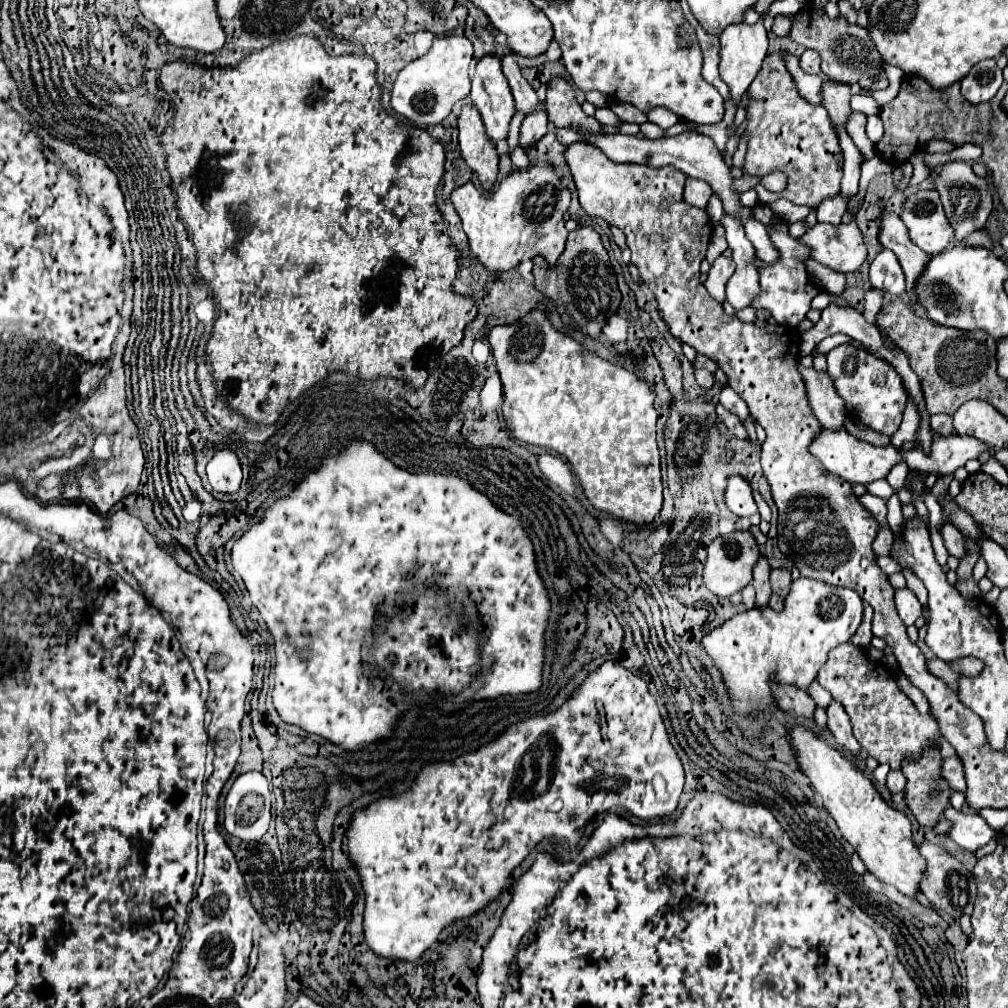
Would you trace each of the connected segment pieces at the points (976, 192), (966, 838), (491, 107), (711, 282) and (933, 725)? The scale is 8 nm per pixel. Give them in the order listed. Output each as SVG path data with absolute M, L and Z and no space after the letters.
M960 161L946 163L940 175L936 177L934 187L940 193L950 225L956 229L956 239L966 239L974 231L984 229L984 223L992 211L992 191L990 191L990 183L986 179L976 177L968 163L960 163Z
M948 807L942 817L952 823L952 827L948 831L950 839L968 851L976 851L978 847L986 845L996 835L986 825L986 821L982 821L982 817L978 813L962 813L962 811Z
M486 55L478 61L470 97L474 101L474 107L482 115L484 129L492 145L504 141L508 137L508 127L516 107L510 93L510 85L506 85L506 77L500 69L500 63L494 57Z
M720 255L708 271L708 279L706 279L704 285L710 293L710 297L716 299L718 303L726 301L726 291L724 289L726 289L728 279L732 277L732 273L734 273L734 261L724 257L724 255Z
M850 641L830 651L828 661L818 671L818 683L844 705L854 737L878 763L888 763L892 771L902 767L902 761L922 757L928 747L938 747L944 737L938 729L938 721L932 715L920 715L914 703L900 691L896 675L884 663L868 659L866 651L854 647Z

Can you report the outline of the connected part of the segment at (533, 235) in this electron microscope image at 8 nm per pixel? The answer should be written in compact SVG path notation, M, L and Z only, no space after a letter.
M534 163L530 171L512 173L506 179L502 179L502 183L496 187L496 191L488 191L488 193L480 193L472 183L466 183L466 185L454 189L450 199L452 199L456 213L462 219L464 233L470 243L470 251L476 255L476 259L488 271L508 271L536 255L542 255L548 261L548 265L552 267L566 247L568 231L564 227L562 215L570 207L570 191L566 187L564 189L560 187L560 179L548 163Z

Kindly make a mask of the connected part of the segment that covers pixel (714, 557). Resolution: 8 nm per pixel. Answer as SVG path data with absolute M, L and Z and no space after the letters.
M734 531L728 535L716 537L708 545L708 559L706 559L706 567L704 567L704 585L718 597L730 597L730 595L742 591L750 583L752 565L758 559L758 553L760 553L760 549L758 549L754 537L750 535L750 531Z

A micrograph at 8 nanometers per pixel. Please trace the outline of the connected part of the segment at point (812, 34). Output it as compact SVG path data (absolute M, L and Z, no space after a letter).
M808 1L804 11L798 11L788 17L792 19L788 37L794 43L820 53L824 77L834 79L838 83L854 83L854 81L862 81L862 79L868 79L878 73L882 75L882 67L880 67L882 57L878 55L874 45L870 45L870 39L866 37L866 29L862 29L858 25L850 25L844 19L844 15L838 15L838 19L830 19L826 11L818 9L812 1Z

